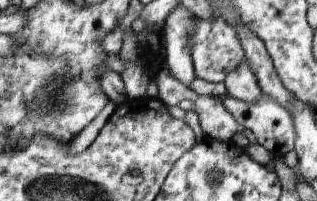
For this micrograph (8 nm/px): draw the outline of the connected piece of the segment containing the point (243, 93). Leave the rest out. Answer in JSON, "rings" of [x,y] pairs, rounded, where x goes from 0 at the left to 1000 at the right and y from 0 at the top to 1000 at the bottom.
{"rings":[[[776,299],[757,308],[757,328],[726,358],[710,403],[710,438],[716,473],[751,488],[767,507],[789,507],[789,517],[808,507],[823,468],[814,398]]]}

